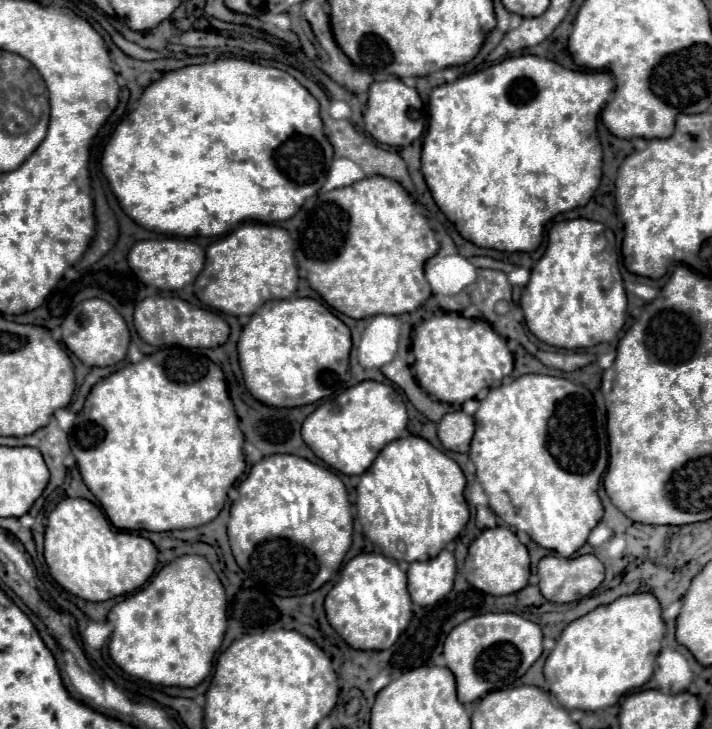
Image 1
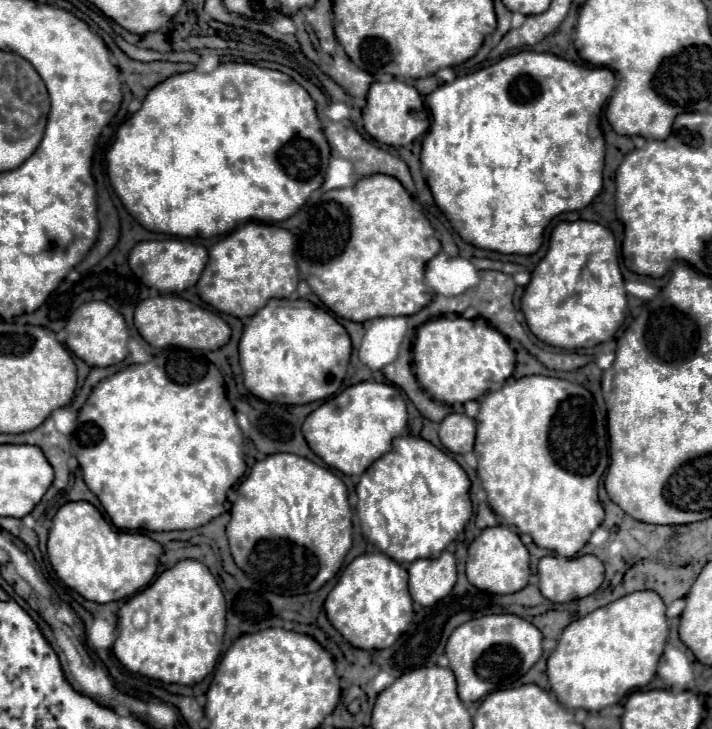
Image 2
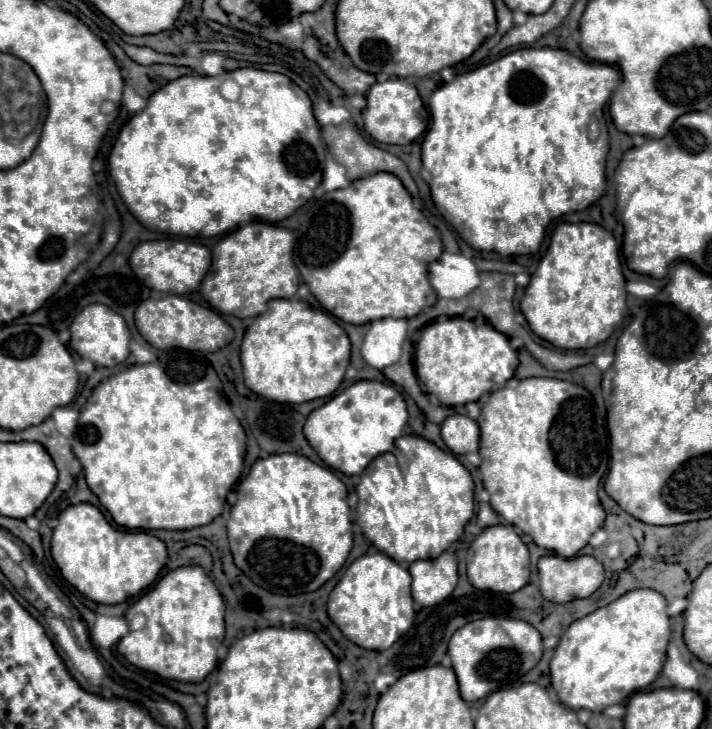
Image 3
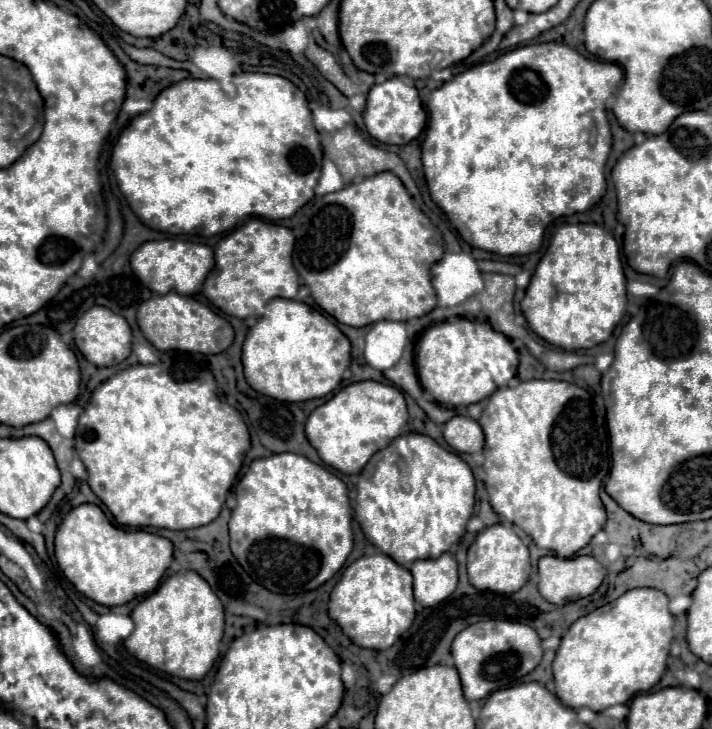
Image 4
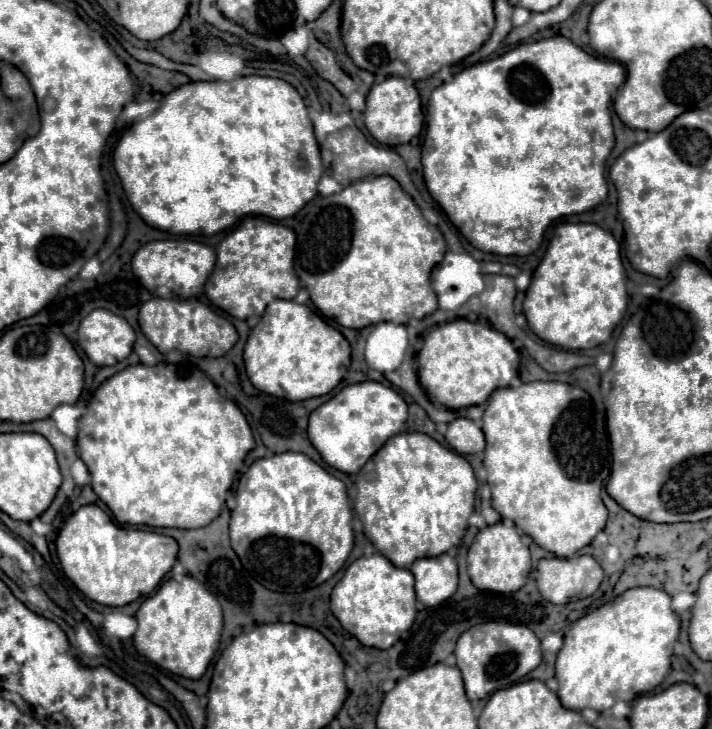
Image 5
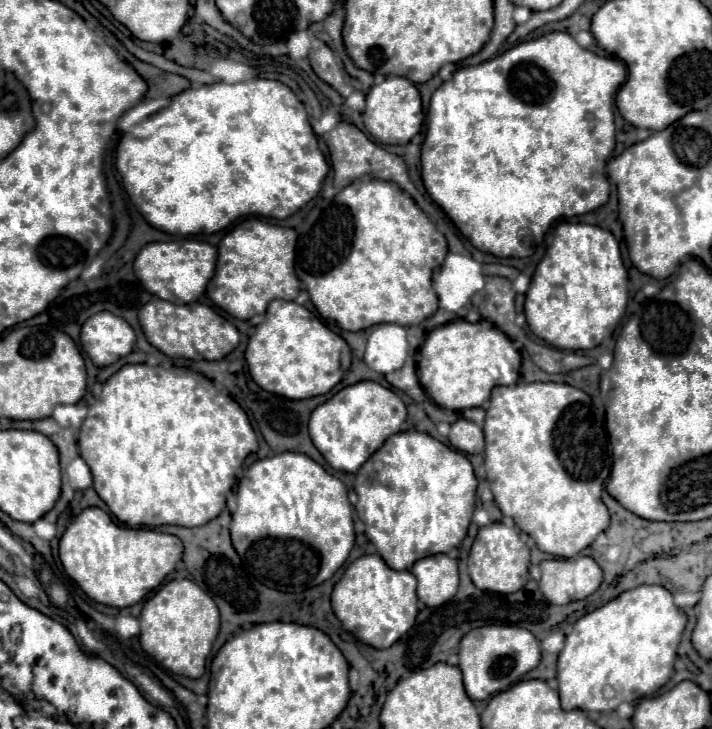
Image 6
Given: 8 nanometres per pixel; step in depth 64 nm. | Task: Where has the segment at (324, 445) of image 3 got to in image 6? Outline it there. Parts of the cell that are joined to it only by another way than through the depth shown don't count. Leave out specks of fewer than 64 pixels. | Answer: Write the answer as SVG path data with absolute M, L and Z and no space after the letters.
M364 380L342 388L328 402L320 404L310 416L308 432L314 446L334 470L358 472L364 460L368 460L368 456L372 456L388 436L400 432L404 420L406 404L400 396L378 382Z

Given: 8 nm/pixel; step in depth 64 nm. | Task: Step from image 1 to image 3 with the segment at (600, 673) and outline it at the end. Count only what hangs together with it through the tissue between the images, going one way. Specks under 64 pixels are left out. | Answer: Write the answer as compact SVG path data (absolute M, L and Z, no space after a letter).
M632 590L614 600L612 604L594 610L592 614L576 620L560 638L550 660L550 680L560 702L572 710L592 710L602 712L606 706L624 702L632 692L648 688L660 674L666 646L670 640L670 618L666 614L666 598L656 590Z

